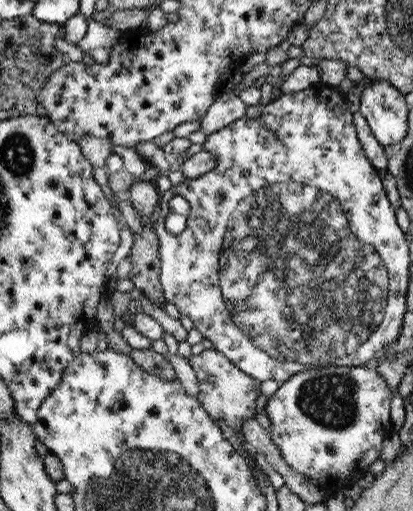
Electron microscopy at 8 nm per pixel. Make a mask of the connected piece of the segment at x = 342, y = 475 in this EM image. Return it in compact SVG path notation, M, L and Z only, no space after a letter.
M332 363L319 368L307 367L301 373L293 374L268 398L264 410L271 423L271 439L279 447L285 462L317 484L329 484L329 492L333 492L341 491L361 470L380 458L383 440L394 432L389 422L389 408L391 390L377 374L375 364L351 367Z

